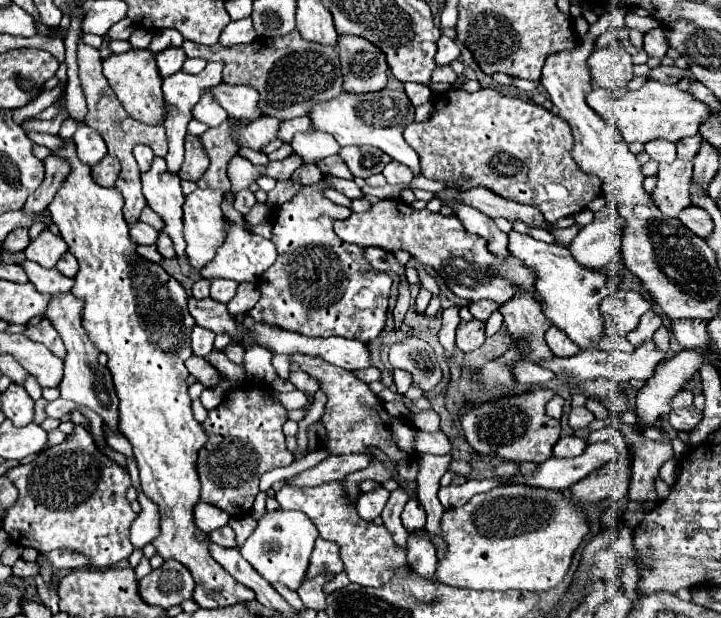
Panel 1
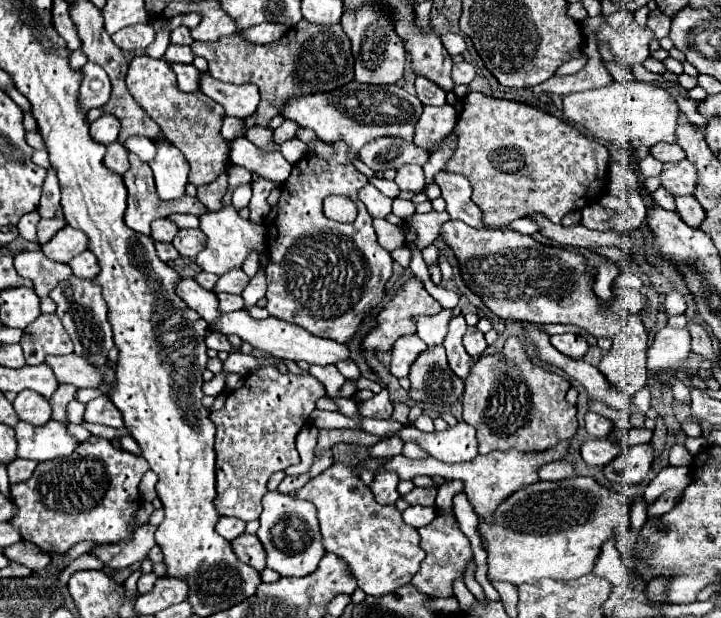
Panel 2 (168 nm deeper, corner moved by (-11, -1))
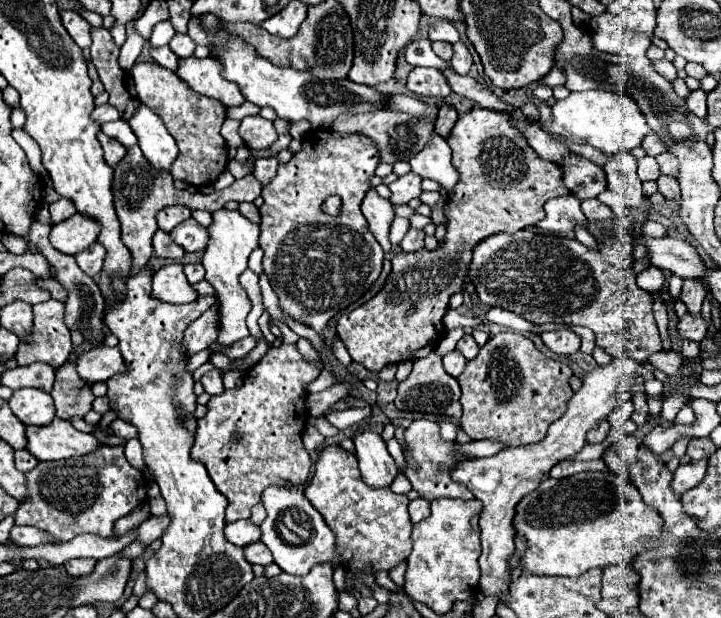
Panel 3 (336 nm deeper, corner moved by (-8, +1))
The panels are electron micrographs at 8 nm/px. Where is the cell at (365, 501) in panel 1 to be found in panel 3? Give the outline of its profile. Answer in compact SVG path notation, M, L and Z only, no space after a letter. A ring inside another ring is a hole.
M362 431L356 433L352 441L362 479L370 487L388 487L398 475L398 469L386 449L384 439L374 431Z

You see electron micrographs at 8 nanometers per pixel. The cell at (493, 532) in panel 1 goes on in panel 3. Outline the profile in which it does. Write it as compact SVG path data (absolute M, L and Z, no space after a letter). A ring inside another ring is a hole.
M582 471L562 481L548 477L536 491L518 503L514 517L516 533L528 539L528 549L520 559L522 569L536 575L564 577L578 577L592 567L604 569L608 565L630 565L638 553L658 545L662 523L660 513L642 501L636 485L614 471Z

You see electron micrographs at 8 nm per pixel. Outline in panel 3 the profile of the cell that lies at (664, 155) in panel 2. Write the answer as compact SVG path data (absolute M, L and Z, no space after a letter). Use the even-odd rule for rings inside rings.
M648 133L648 135L644 137L644 141L642 141L642 147L644 147L646 155L650 155L650 157L656 157L656 155L660 155L660 153L666 151L664 143L660 141L660 137L658 137L656 133Z

